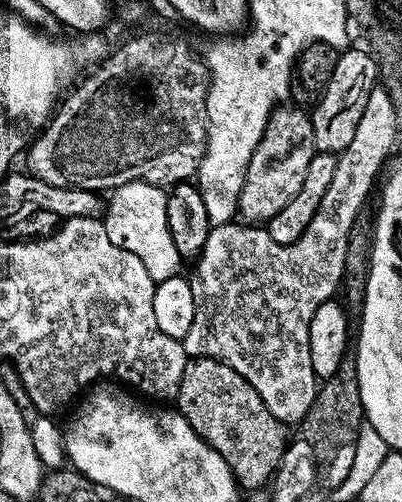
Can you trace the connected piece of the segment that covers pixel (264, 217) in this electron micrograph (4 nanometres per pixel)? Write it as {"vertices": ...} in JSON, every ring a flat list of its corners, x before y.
{"vertices":[[283,104,274,110,248,162,236,209,240,221,246,225,267,224,291,202,302,188,307,168,317,153,312,117,289,105]]}

